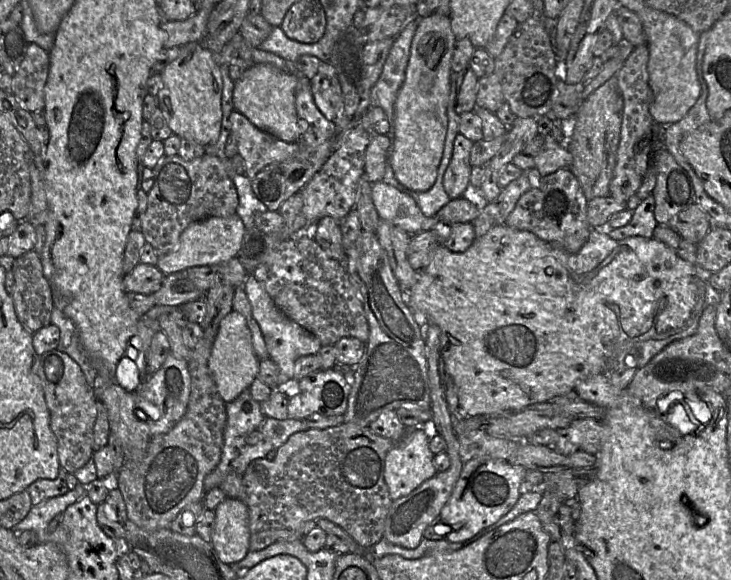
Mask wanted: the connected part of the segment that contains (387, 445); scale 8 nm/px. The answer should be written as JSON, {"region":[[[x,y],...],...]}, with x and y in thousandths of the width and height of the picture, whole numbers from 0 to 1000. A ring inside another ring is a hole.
{"region":[[[472,728],[446,740],[406,745],[378,776],[372,793],[345,795],[331,821],[332,866],[341,878],[341,950],[354,950],[382,933],[415,929],[412,909],[417,900],[449,895],[476,919],[495,947],[509,952],[509,943],[524,928],[536,869],[527,833],[527,788],[542,762],[514,750],[506,736]]]}

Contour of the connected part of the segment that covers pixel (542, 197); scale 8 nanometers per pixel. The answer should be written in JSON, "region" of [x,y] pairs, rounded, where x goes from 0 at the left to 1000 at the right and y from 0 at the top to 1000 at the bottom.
{"region":[[[767,290],[732,310],[729,322],[710,341],[691,388],[728,400],[739,412],[787,438],[803,417],[808,398],[803,379],[803,350],[787,302],[778,290]]]}

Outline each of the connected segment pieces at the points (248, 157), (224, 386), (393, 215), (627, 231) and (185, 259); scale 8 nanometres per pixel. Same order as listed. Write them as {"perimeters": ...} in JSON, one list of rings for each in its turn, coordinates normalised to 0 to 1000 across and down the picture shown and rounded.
{"perimeters":[[[[324,190],[316,193],[313,207],[317,214],[315,231],[323,238],[324,260],[334,276],[335,302],[342,310],[365,284],[390,278],[410,257],[408,245],[389,245],[353,222]]],[[[317,534],[302,552],[285,621],[285,634],[308,695],[320,691],[353,648],[354,619],[346,603],[343,574],[335,548],[327,538]]],[[[524,312],[509,316],[508,334],[518,376],[560,405],[590,397],[601,384],[596,372],[579,371],[561,336]]],[[[891,334],[867,362],[866,374],[858,388],[841,395],[830,393],[833,407],[840,414],[852,414],[866,407],[892,410],[895,395],[900,388],[895,360],[896,343]]],[[[321,367],[313,374],[286,374],[261,384],[246,405],[237,431],[216,443],[213,459],[224,476],[261,460],[294,457],[324,441],[328,431],[335,391]]]]}

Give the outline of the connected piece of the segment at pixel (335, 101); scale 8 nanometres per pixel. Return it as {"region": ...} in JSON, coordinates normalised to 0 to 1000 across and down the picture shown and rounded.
{"region":[[[439,107],[432,129],[424,136],[424,148],[431,181],[457,212],[471,174],[458,117],[450,107]]]}

